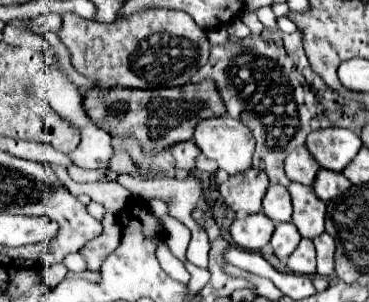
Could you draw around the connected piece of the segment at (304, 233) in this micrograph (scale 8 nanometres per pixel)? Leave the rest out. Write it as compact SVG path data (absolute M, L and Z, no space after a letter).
M289 183L289 193L293 199L293 223L301 237L315 239L325 231L325 201L315 195L313 187L301 183Z

